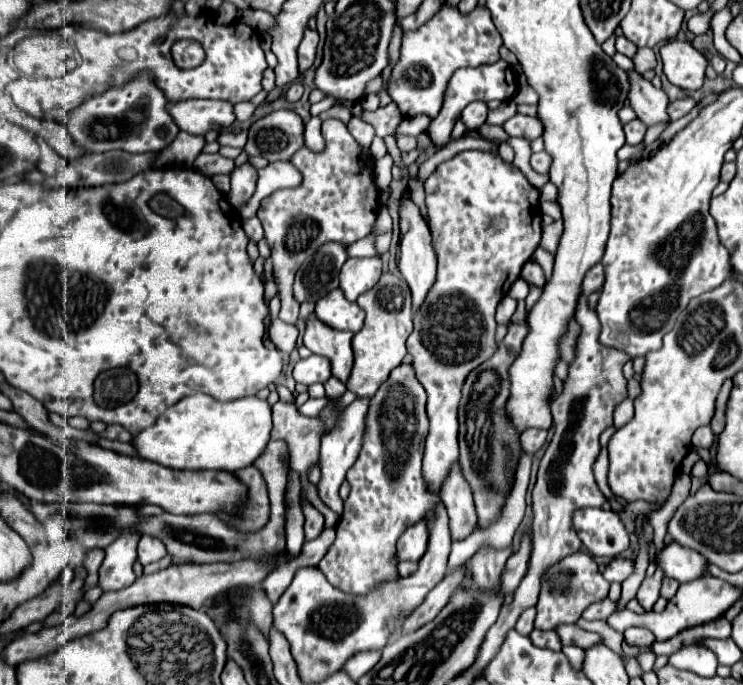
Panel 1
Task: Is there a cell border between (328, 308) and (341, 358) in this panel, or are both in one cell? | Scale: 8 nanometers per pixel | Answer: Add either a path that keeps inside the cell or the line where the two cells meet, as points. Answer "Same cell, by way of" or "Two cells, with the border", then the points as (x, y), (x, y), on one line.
Two cells, with the border (314, 315), (323, 324), (329, 326), (329, 328), (334, 328), (335, 330), (349, 331), (352, 332), (354, 335)

